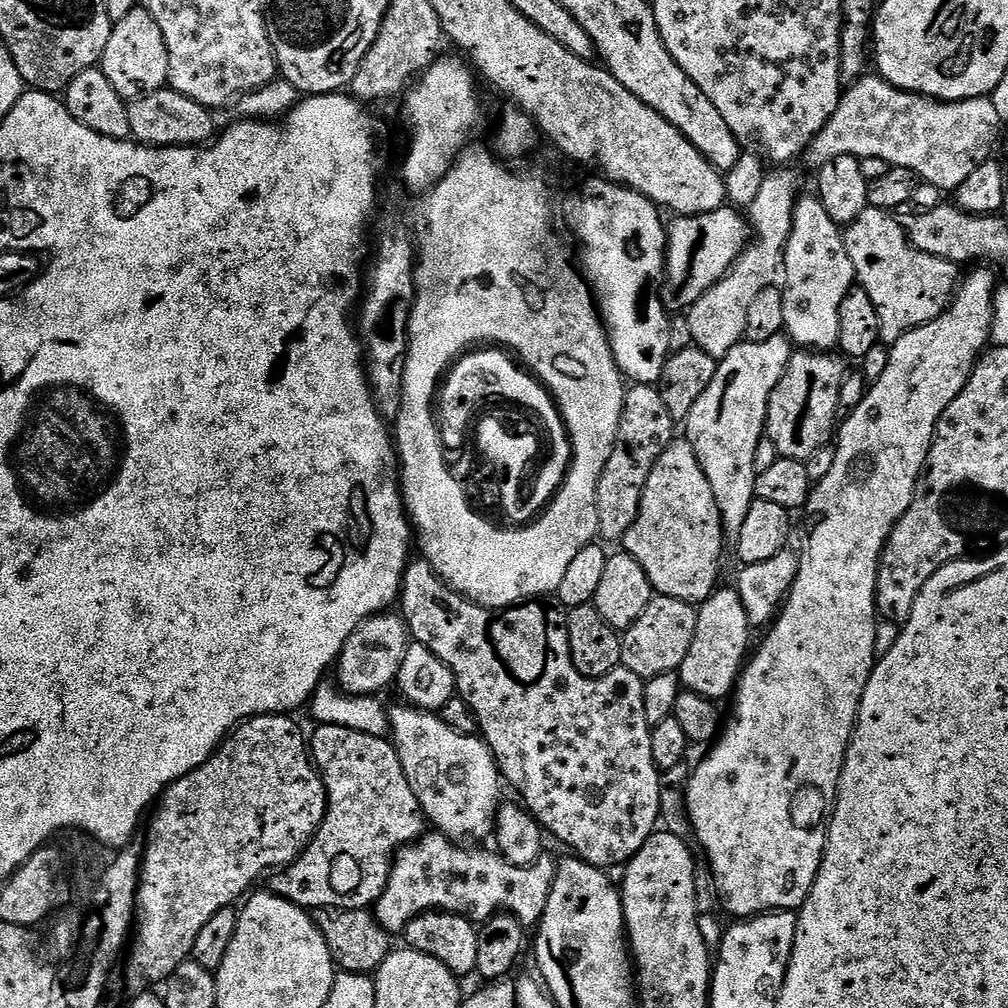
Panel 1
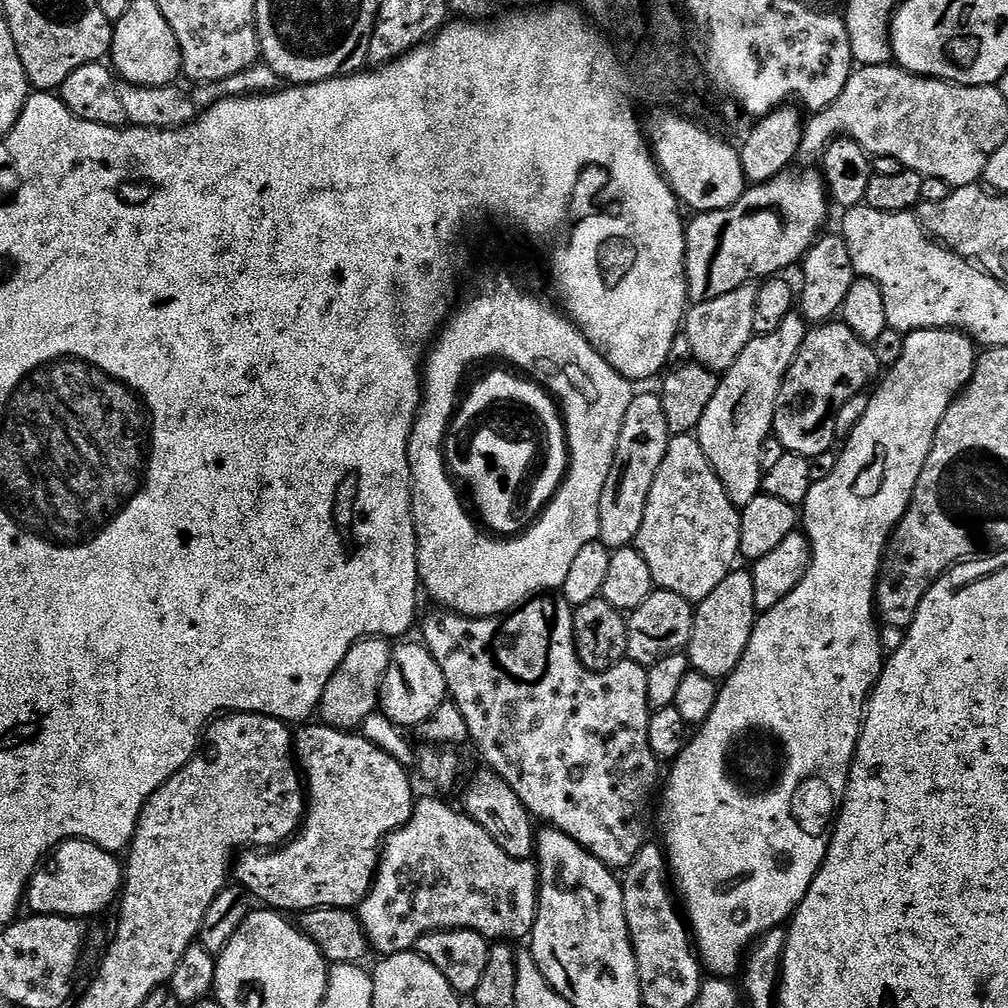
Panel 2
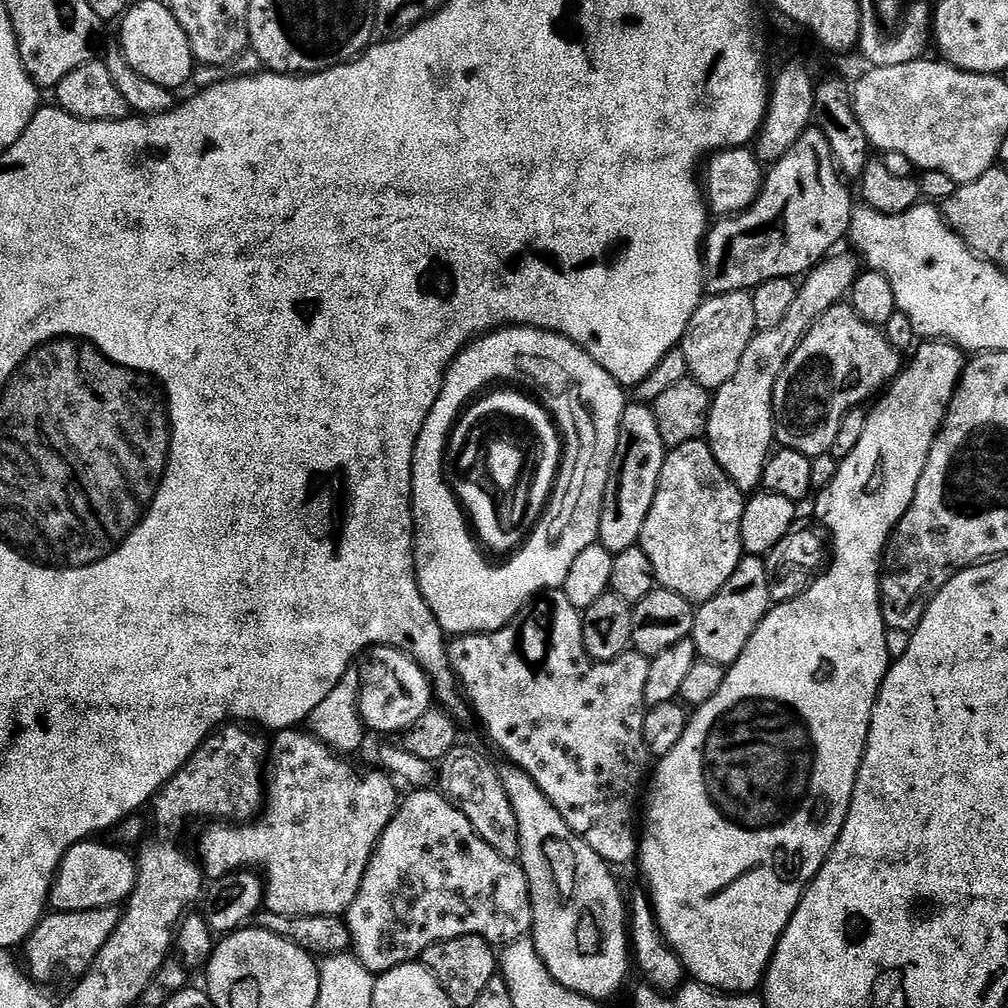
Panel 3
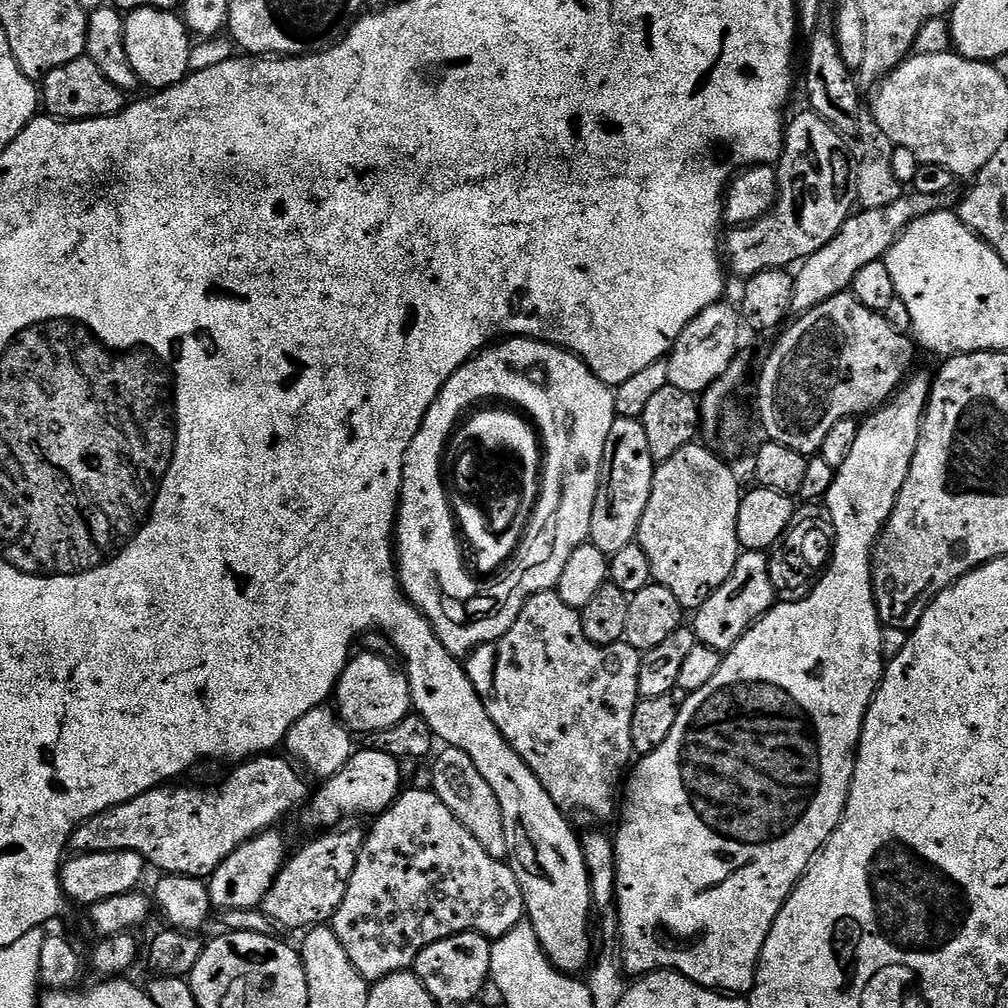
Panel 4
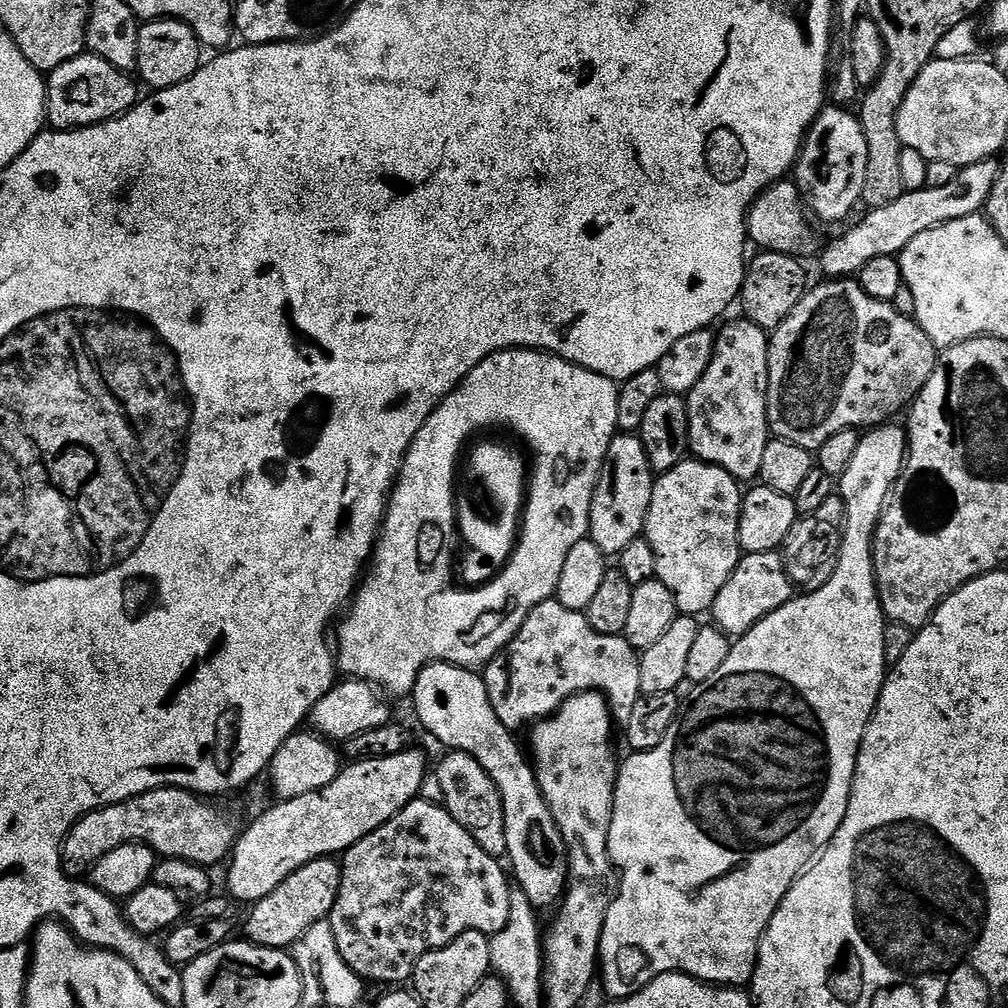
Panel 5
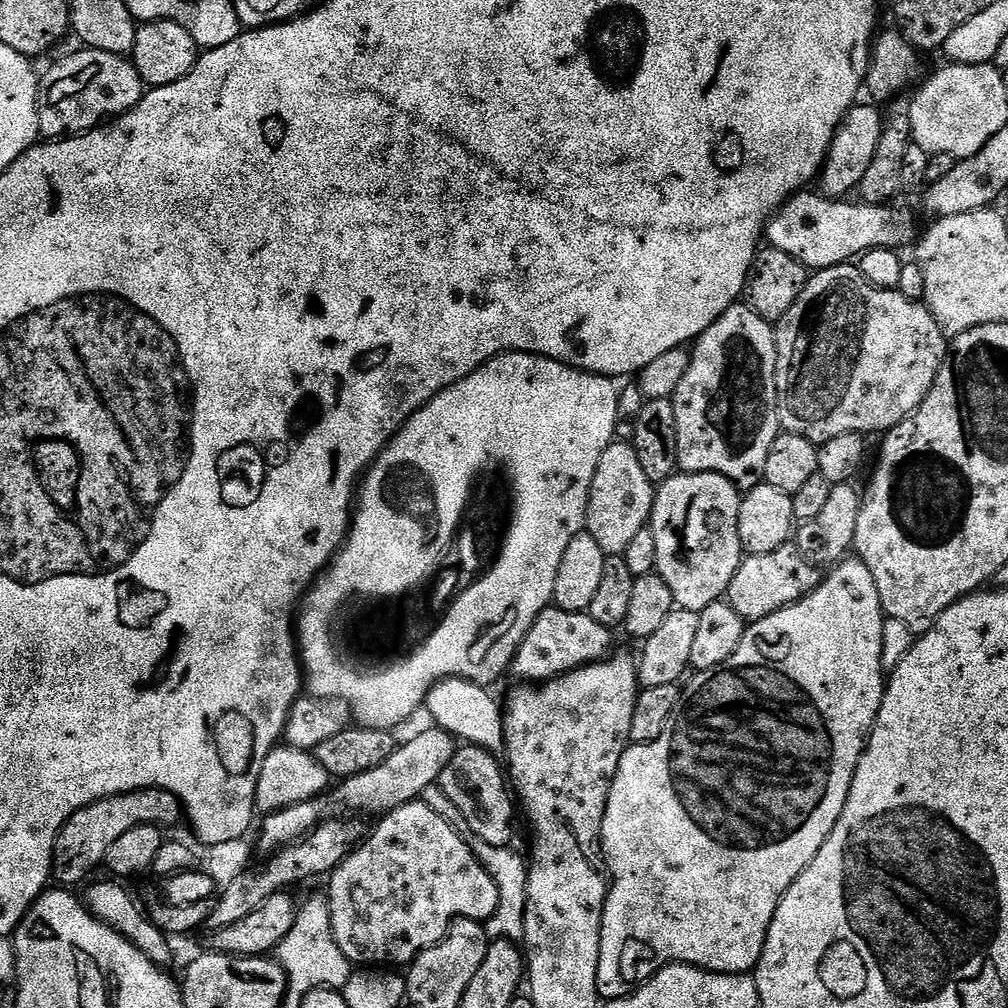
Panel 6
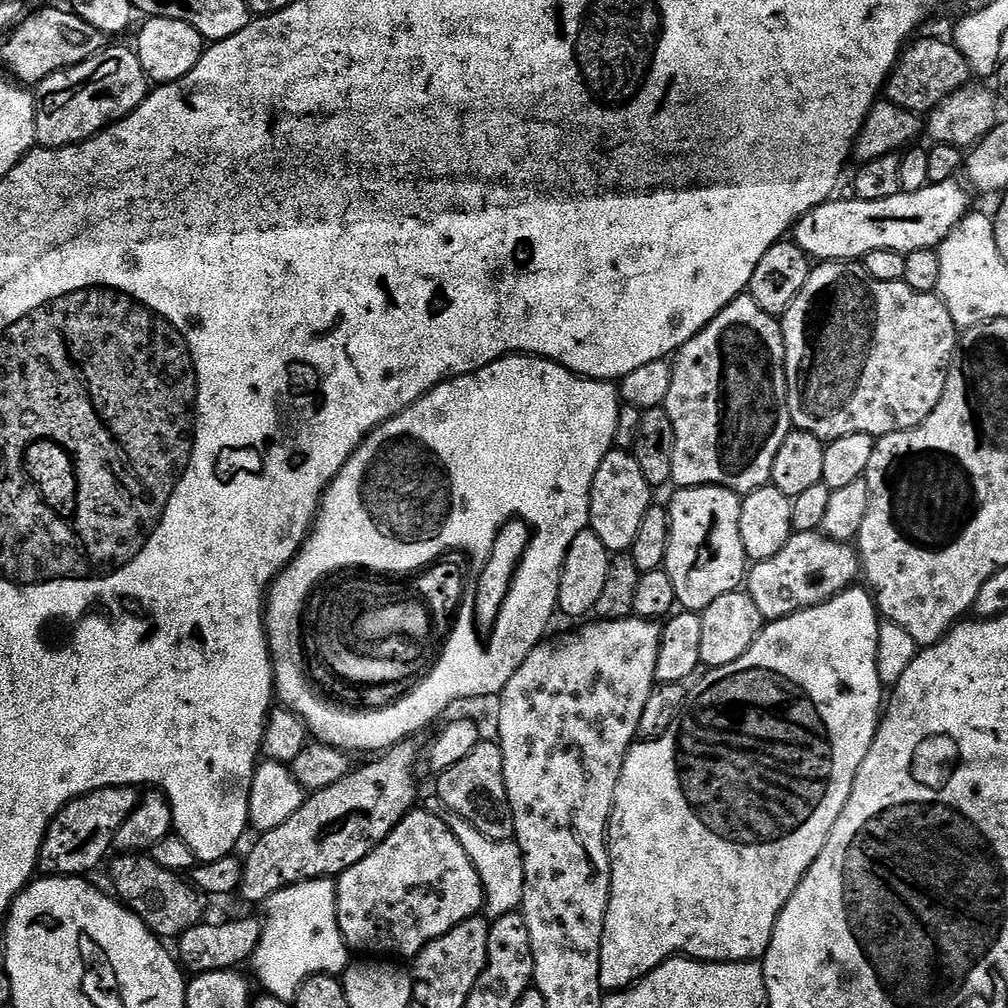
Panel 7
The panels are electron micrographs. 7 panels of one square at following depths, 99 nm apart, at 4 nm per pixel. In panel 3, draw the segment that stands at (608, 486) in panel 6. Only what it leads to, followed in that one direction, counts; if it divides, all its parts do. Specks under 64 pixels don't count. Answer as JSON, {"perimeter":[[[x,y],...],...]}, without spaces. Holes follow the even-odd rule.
{"perimeter":[[[629,403],[625,407],[620,423],[620,445],[616,447],[618,467],[602,506],[598,543],[613,554],[625,552],[639,545],[642,526],[654,506],[666,455],[662,434],[658,434],[656,415],[647,403],[637,403]]]}

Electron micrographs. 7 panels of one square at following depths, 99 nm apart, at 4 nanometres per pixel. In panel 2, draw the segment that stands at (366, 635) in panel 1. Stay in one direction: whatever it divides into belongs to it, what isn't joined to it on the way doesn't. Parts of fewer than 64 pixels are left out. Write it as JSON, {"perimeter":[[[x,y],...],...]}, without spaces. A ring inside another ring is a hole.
{"perimeter":[[[384,638],[360,640],[342,658],[338,670],[326,682],[326,690],[320,699],[318,716],[323,723],[331,728],[356,730],[363,725],[367,716],[373,715],[378,708],[380,686],[386,674],[386,666],[390,664],[393,645]]]}

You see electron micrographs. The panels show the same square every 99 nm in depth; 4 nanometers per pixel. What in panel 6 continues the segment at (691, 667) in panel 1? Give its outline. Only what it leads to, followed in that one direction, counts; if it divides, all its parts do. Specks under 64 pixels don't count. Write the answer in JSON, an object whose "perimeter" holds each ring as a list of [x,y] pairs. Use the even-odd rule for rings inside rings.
{"perimeter":[[[792,546],[779,548],[770,554],[745,555],[730,582],[726,599],[734,606],[734,610],[738,610],[745,622],[755,622],[787,608],[790,604],[796,604],[802,597],[815,592],[822,583],[820,572],[817,565],[811,564]]]}

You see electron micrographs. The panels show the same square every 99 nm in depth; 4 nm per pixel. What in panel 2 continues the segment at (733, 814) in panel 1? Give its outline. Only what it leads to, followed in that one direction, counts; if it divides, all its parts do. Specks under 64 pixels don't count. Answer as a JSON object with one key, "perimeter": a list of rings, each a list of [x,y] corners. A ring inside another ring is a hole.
{"perimeter":[[[935,328],[905,335],[902,358],[898,358],[898,362],[887,369],[888,377],[880,385],[879,383],[875,385],[876,393],[868,396],[866,414],[862,414],[862,418],[856,423],[847,440],[843,441],[841,448],[844,449],[839,449],[834,470],[826,478],[813,482],[806,494],[802,505],[802,531],[812,547],[812,561],[802,582],[798,582],[794,591],[786,594],[786,598],[782,598],[778,606],[774,606],[769,612],[757,615],[748,649],[742,654],[736,669],[719,685],[720,693],[714,702],[714,710],[710,710],[710,718],[706,718],[706,722],[695,729],[696,737],[694,732],[691,739],[685,743],[678,759],[671,761],[672,773],[668,776],[668,785],[665,788],[663,785],[664,801],[660,804],[660,832],[664,835],[662,847],[667,855],[671,883],[678,893],[679,903],[690,925],[695,951],[703,967],[708,972],[712,971],[709,973],[713,977],[735,977],[735,972],[737,975],[741,971],[742,961],[752,945],[761,936],[791,921],[796,915],[797,906],[806,898],[818,870],[824,864],[834,821],[840,805],[844,803],[844,791],[852,769],[852,757],[856,755],[856,747],[860,741],[860,726],[866,705],[872,689],[876,687],[876,680],[880,676],[882,667],[880,628],[877,613],[874,611],[876,577],[880,575],[880,562],[884,559],[884,549],[888,547],[892,531],[896,529],[910,506],[916,483],[932,449],[934,434],[952,401],[960,395],[964,385],[972,381],[972,372],[976,369],[977,359],[977,345],[966,332],[954,328]]]}

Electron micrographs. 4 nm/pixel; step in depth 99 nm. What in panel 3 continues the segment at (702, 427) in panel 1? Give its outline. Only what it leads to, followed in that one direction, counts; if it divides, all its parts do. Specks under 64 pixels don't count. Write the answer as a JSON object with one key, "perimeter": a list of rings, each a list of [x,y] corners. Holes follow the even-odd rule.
{"perimeter":[[[829,255],[821,260],[803,277],[804,285],[799,285],[794,306],[790,306],[790,314],[782,318],[782,326],[765,332],[757,331],[746,346],[746,354],[742,354],[742,362],[734,378],[715,389],[712,409],[708,415],[706,443],[718,466],[722,466],[734,486],[738,486],[745,494],[755,493],[761,487],[764,467],[774,451],[776,423],[772,417],[772,391],[782,370],[802,338],[811,330],[812,323],[831,308],[837,307],[843,301],[840,299],[843,296],[845,299],[851,293],[861,271],[861,261],[855,255],[836,255]]]}

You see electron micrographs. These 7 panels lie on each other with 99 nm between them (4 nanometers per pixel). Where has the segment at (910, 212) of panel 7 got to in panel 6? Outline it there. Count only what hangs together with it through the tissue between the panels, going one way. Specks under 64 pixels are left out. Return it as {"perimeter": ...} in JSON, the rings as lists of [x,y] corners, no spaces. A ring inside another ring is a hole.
{"perimeter":[[[801,190],[792,196],[776,212],[766,225],[766,240],[771,247],[790,254],[790,258],[799,260],[809,270],[833,268],[845,262],[855,261],[864,255],[869,248],[903,249],[903,244],[911,245],[917,239],[916,220],[908,212],[899,212],[896,206],[883,204],[844,204],[843,199],[832,199],[823,194],[811,196],[811,191]]]}

